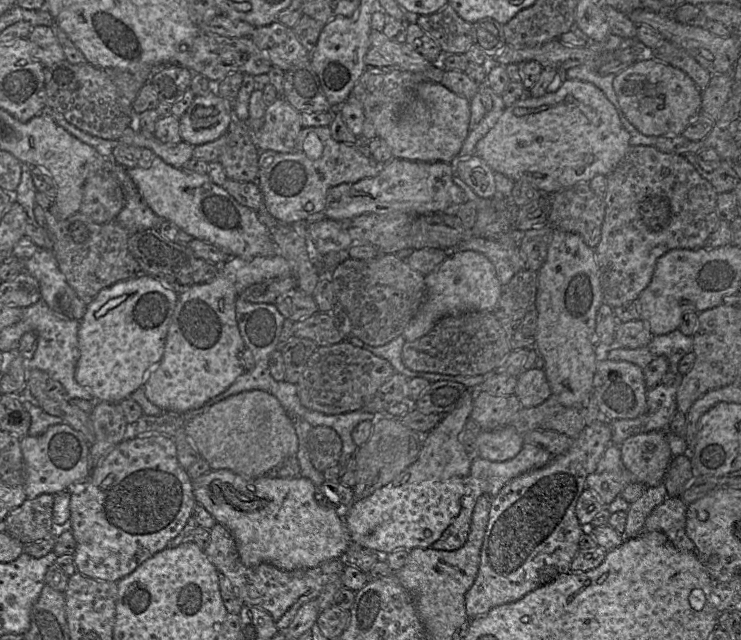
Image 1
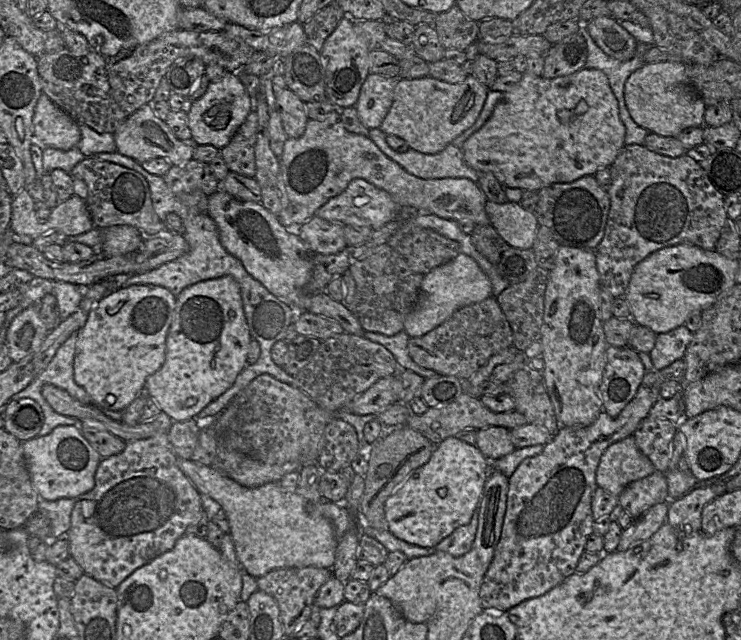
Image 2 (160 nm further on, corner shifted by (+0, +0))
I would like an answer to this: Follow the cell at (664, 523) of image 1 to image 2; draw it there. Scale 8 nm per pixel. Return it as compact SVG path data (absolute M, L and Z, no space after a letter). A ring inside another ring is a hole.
M716 481L694 487L682 497L669 501L666 522L684 534L700 531L703 508L725 492L725 482Z

